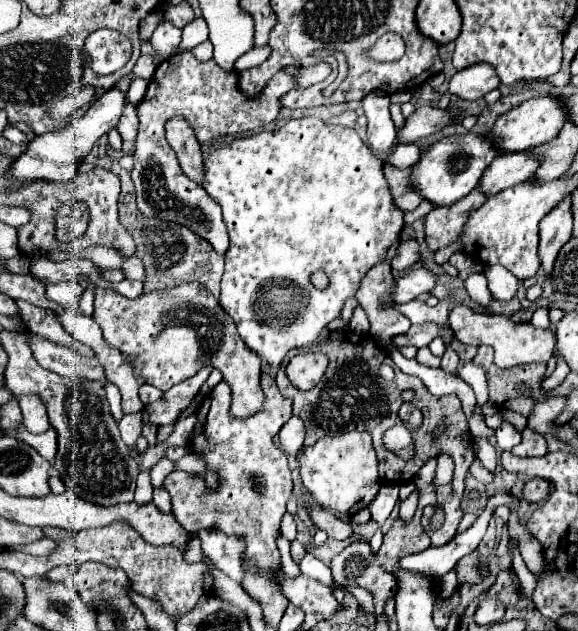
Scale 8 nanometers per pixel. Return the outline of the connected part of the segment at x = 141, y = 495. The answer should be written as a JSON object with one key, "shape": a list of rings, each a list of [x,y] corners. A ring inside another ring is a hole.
{"shape":[[[140,473],[138,475],[138,487],[136,487],[136,501],[138,503],[148,503],[152,499],[152,485],[150,485],[150,473]]]}

